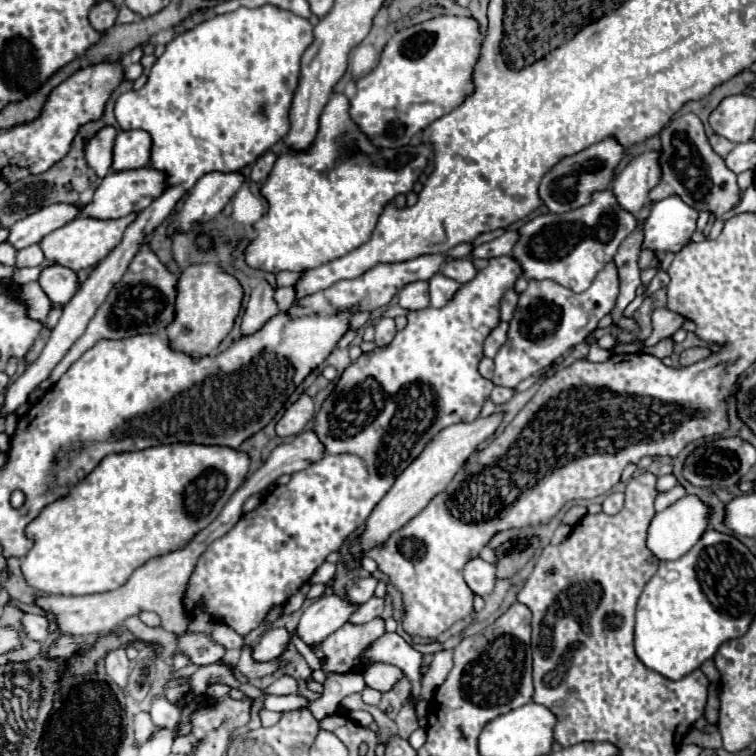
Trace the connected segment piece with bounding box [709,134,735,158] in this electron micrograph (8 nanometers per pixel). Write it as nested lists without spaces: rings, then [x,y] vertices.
[[[713,134],[713,136],[709,138],[709,144],[713,146],[713,150],[715,150],[721,158],[725,158],[725,156],[735,148],[735,144],[733,144],[733,142],[729,142],[729,140],[725,140],[725,138],[717,136],[717,134]]]

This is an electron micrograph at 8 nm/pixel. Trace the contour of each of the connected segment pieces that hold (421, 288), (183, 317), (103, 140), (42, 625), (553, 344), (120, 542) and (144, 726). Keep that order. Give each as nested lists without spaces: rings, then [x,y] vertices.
[[[411,282],[399,292],[399,306],[405,310],[421,310],[429,306],[427,282]]]
[[[215,260],[203,264],[187,266],[179,276],[179,296],[177,296],[177,316],[171,326],[167,326],[167,338],[171,348],[191,354],[193,358],[215,354],[221,340],[231,332],[235,318],[243,302],[241,282],[225,272]]]
[[[105,126],[87,146],[85,146],[85,158],[89,168],[99,178],[105,178],[113,164],[113,142],[117,138],[117,130],[111,126]]]
[[[25,614],[21,618],[21,628],[27,640],[31,642],[43,642],[47,638],[47,618],[45,616],[35,616],[35,614]]]
[[[607,262],[597,274],[589,290],[575,294],[553,280],[529,280],[529,286],[519,294],[517,308],[509,320],[507,342],[499,348],[495,362],[493,382],[497,386],[515,388],[521,380],[553,364],[563,352],[581,344],[599,324],[603,316],[613,310],[619,294],[619,276],[615,262]]]
[[[167,444],[167,446],[155,446],[155,448],[145,448],[145,450],[137,450],[137,452],[125,452],[125,454],[111,454],[109,458],[103,458],[99,462],[99,466],[79,484],[75,484],[67,496],[55,500],[53,504],[45,506],[41,510],[41,514],[25,528],[27,538],[33,540],[33,548],[27,552],[27,556],[21,562],[21,572],[23,578],[27,580],[27,584],[35,590],[47,592],[47,594],[63,594],[63,596],[85,596],[85,594],[99,594],[99,592],[109,592],[109,590],[117,590],[119,586],[123,586],[129,578],[129,574],[133,574],[133,570],[137,570],[137,566],[143,566],[149,558],[159,558],[161,554],[169,554],[173,550],[181,550],[181,546],[187,546],[205,526],[209,526],[209,522],[213,522],[213,518],[217,518],[217,514],[221,512],[221,508],[225,506],[225,502],[233,496],[233,492],[243,484],[245,476],[249,470],[249,456],[233,450],[233,448],[223,448],[223,446],[197,446],[197,444]]]
[[[141,712],[141,714],[135,718],[135,734],[137,734],[137,742],[143,744],[155,728],[157,728],[157,726],[151,722],[151,716],[145,714],[145,712]]]

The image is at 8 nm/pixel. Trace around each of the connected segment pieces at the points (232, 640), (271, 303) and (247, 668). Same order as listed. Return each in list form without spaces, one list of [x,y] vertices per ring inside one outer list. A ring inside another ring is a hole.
[[[215,624],[211,636],[219,644],[223,644],[227,650],[231,650],[231,648],[243,648],[243,636],[239,636],[233,628],[229,628],[225,624]]]
[[[259,280],[249,296],[249,304],[241,322],[243,334],[257,332],[271,316],[279,312],[279,306],[275,302],[275,286],[271,286],[267,280]]]
[[[243,650],[241,660],[239,660],[237,668],[233,668],[233,672],[237,674],[237,670],[239,670],[247,678],[259,678],[259,676],[265,676],[265,674],[273,674],[277,670],[277,666],[279,666],[279,658],[271,660],[271,662],[253,662],[251,650]]]

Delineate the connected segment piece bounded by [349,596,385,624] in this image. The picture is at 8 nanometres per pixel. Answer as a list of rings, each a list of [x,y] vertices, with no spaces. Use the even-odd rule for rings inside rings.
[[[373,596],[369,602],[365,602],[365,604],[359,606],[359,610],[349,618],[349,622],[353,622],[353,624],[369,622],[369,620],[381,616],[383,606],[385,606],[385,598],[377,598],[377,596]]]

